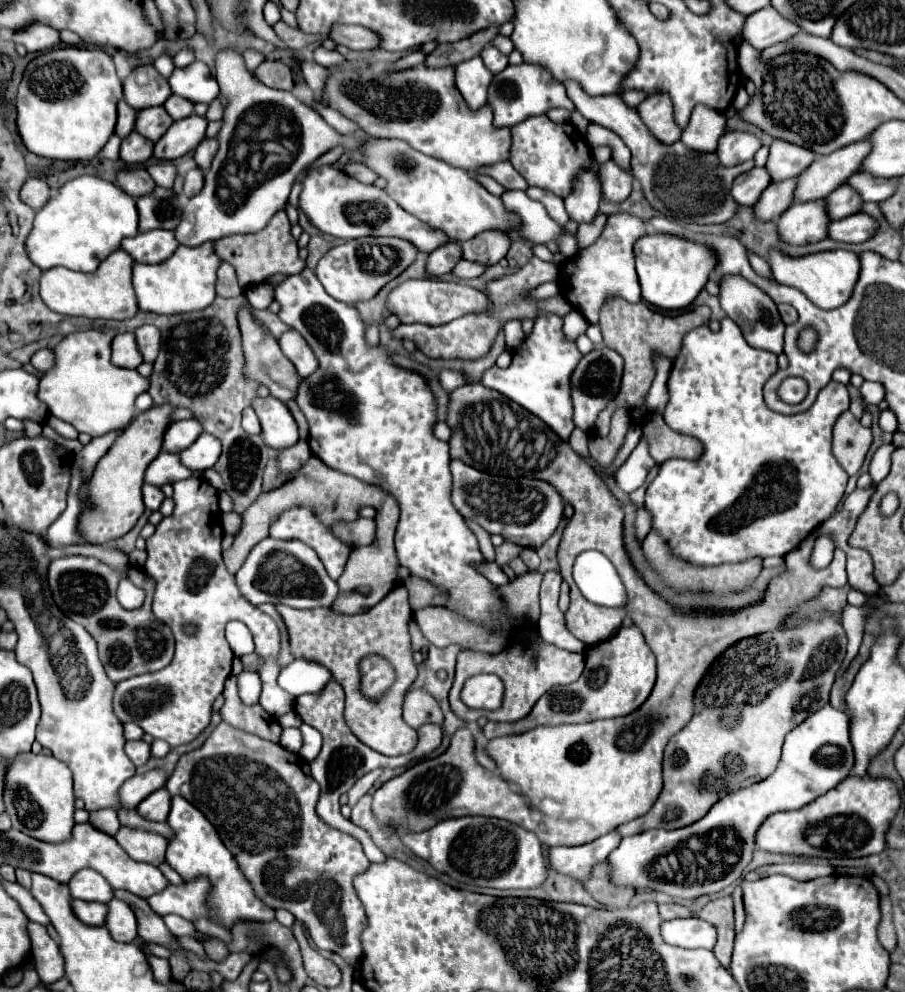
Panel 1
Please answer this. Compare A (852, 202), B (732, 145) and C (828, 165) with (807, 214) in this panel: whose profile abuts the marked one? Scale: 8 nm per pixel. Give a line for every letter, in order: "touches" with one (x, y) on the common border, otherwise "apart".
A: touches (828, 211)
B: apart
C: touches (810, 199)

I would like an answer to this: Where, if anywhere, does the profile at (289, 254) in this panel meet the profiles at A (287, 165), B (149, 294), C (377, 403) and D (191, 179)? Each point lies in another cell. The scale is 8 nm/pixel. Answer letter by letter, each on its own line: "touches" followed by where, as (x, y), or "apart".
A: touches (252, 232)
B: touches (216, 252)
C: touches (297, 273)
D: apart

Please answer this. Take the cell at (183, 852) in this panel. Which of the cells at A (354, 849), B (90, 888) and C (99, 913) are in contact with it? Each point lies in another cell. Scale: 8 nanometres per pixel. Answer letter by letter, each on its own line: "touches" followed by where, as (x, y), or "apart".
A: touches (227, 849)
B: apart
C: apart

